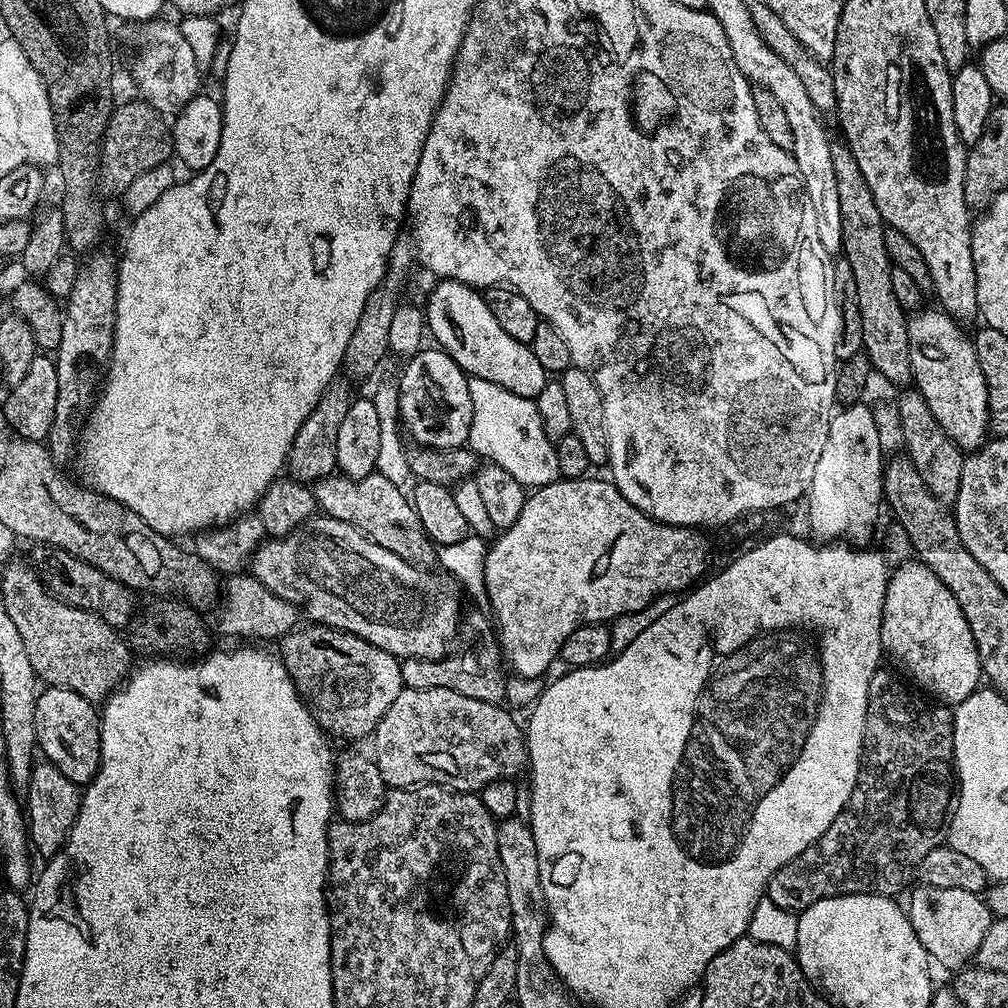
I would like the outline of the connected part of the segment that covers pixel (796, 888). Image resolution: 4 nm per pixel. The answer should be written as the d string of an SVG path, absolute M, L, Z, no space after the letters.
M877 670L874 678L870 678L872 693L868 697L864 755L860 758L856 789L850 794L838 818L830 822L826 834L806 846L806 850L802 850L798 858L786 862L782 870L772 875L766 896L774 902L774 906L782 906L799 914L822 898L867 892L871 896L899 897L899 892L913 883L916 868L922 858L926 858L930 850L945 843L946 825L954 804L953 709L940 702L927 704L926 701L911 696L904 688L888 692L895 686L896 680L884 671Z

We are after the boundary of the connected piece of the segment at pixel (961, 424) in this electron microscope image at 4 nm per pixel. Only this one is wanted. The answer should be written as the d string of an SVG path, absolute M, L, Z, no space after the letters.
M920 310L909 319L908 345L910 346L910 370L915 391L922 394L930 414L938 418L942 430L962 450L975 450L990 436L988 414L988 387L982 374L982 366L976 357L976 346L964 337L959 323L947 312Z

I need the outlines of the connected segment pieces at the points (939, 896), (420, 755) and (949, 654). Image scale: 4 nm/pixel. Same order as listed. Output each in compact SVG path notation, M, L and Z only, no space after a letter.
M916 886L911 889L911 892L912 901L906 904L906 911L908 921L914 926L914 934L918 934L918 942L922 942L922 946L935 963L937 960L944 968L963 969L975 957L978 946L982 946L982 938L986 938L986 930L990 930L994 919L985 897L970 890L958 890L957 888Z
M405 688L400 691L398 698L394 698L394 703L386 714L382 714L382 722L378 722L374 733L376 740L376 752L374 759L378 770L382 774L385 785L389 789L394 788L414 788L422 784L437 784L439 788L447 788L454 792L474 792L479 793L487 784L493 784L499 780L511 781L512 776L516 776L520 771L528 768L528 741L526 739L525 729L507 712L507 707L490 702L478 702L478 698L466 698L466 694L458 694L454 690L418 690L417 688Z
M913 562L913 564L904 564L900 569L893 571L888 577L888 586L886 594L886 602L883 604L882 618L882 642L887 655L891 655L925 690L934 694L935 699L943 703L955 706L960 704L975 692L981 685L983 672L981 670L981 659L978 658L977 643L974 642L974 636L970 631L969 623L966 622L965 615L962 614L962 608L958 604L958 600L954 598L950 590L946 588L944 583L938 578L938 574L934 574L934 570L930 570L925 564Z

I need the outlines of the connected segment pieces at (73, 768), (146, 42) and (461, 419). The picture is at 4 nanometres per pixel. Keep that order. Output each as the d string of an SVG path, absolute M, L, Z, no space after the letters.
M45 687L36 697L36 743L43 759L78 786L87 786L100 768L100 712L68 688Z
M157 18L139 25L136 32L136 61L132 76L141 97L165 118L175 117L201 91L201 68L195 64L193 51L182 36L179 23Z
M428 346L407 361L398 379L400 416L417 445L425 448L462 448L467 445L472 421L469 377L439 347Z

